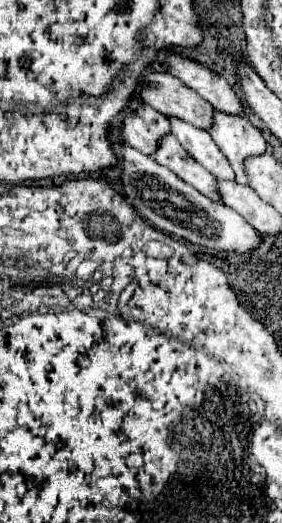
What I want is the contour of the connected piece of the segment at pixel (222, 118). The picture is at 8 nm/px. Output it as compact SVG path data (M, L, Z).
M220 111L214 113L214 125L210 127L210 135L220 147L220 151L228 157L236 181L240 185L248 185L244 163L254 155L262 155L266 151L266 141L246 117L224 115Z

